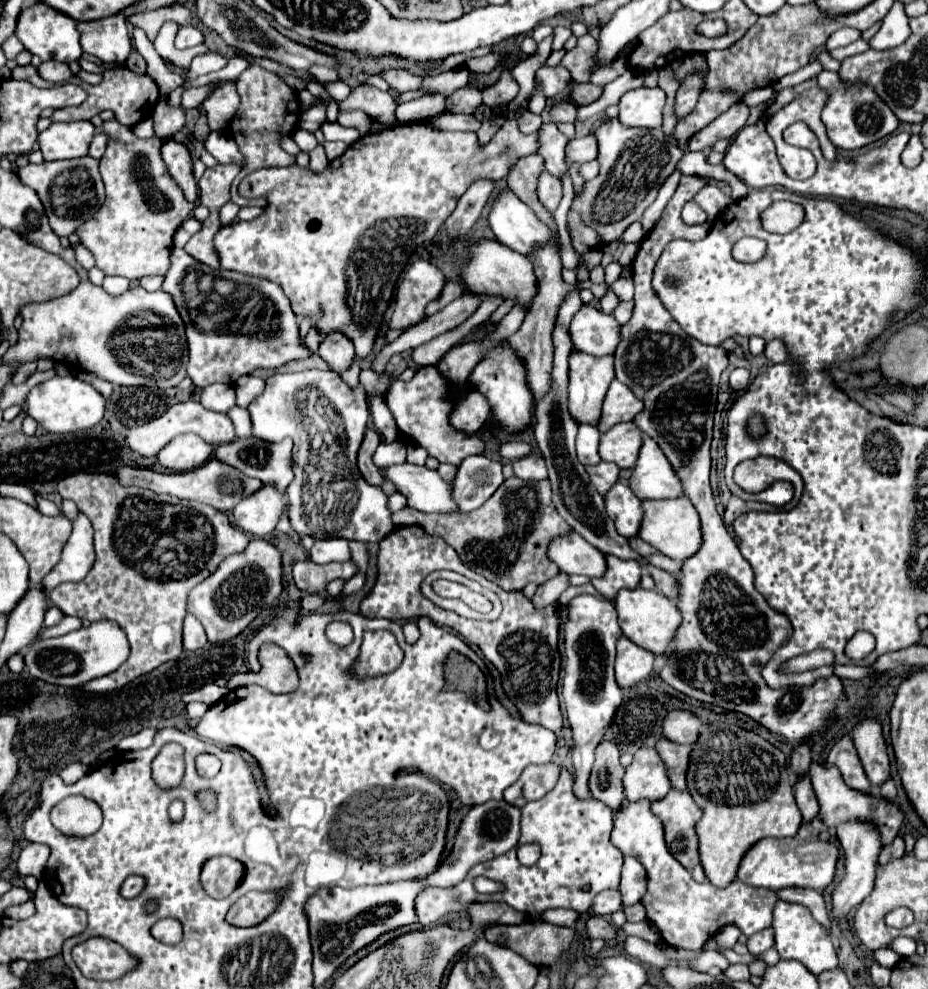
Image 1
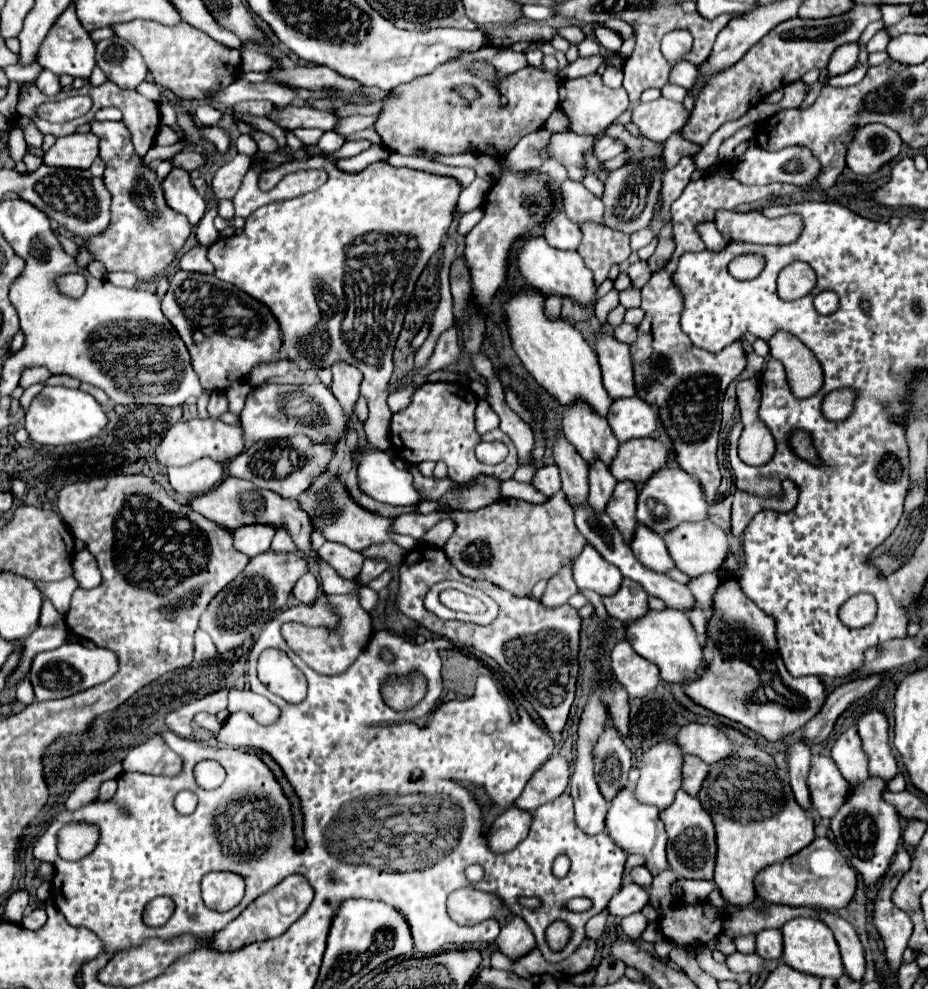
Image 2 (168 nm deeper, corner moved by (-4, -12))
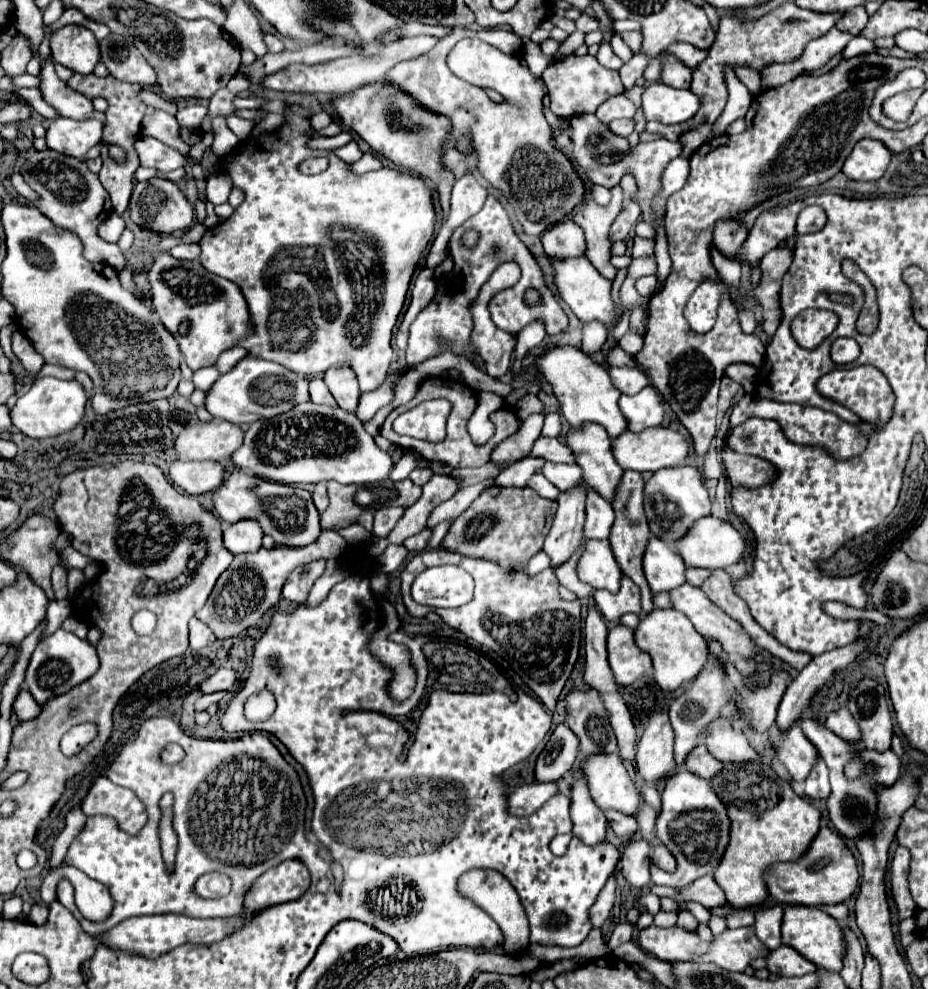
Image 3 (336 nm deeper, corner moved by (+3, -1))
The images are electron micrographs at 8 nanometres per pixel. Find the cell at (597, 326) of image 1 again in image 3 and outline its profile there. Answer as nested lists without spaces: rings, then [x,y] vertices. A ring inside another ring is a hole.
[[[607,365],[607,373],[609,373],[613,385],[625,395],[635,395],[649,383],[647,377],[639,369],[633,369],[633,367],[611,367],[611,365]]]

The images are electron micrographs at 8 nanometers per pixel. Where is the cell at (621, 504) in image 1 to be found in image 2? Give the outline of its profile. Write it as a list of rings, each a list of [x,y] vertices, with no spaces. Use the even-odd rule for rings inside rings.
[[[642,524],[636,528],[634,540],[630,542],[630,550],[634,552],[634,556],[638,558],[638,562],[642,566],[646,566],[658,574],[668,574],[672,568],[676,568],[662,536]]]

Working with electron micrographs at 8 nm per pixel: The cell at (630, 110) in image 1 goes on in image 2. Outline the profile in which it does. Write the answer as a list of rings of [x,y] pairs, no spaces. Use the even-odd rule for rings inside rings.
[[[664,96],[648,104],[638,104],[632,110],[632,122],[648,140],[654,142],[666,142],[668,136],[678,134],[688,118],[690,112],[684,108],[682,102],[674,102]]]

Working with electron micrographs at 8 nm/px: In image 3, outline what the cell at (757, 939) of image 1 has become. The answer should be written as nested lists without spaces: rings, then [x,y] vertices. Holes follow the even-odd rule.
[[[781,905],[755,913],[755,927],[753,927],[755,935],[769,951],[781,945],[781,919],[783,919]]]

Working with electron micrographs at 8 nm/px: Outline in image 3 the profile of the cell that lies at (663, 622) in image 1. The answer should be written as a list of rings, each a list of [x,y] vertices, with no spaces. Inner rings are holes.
[[[653,609],[649,615],[645,615],[635,629],[635,645],[651,655],[653,677],[663,691],[675,691],[685,681],[695,679],[709,655],[703,635],[697,633],[691,621],[675,609]]]

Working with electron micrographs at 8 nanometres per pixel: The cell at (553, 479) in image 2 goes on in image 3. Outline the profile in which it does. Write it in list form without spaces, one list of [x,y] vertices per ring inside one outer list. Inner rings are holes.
[[[545,463],[541,473],[559,489],[571,489],[571,485],[577,485],[583,475],[581,469],[577,465],[569,465],[569,463]]]

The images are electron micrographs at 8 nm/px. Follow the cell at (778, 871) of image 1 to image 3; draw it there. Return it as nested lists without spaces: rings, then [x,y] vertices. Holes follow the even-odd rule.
[[[821,827],[815,839],[811,841],[809,849],[797,861],[777,863],[765,877],[767,891],[779,903],[789,905],[835,905],[851,899],[853,891],[857,889],[857,863],[851,851],[833,829]]]

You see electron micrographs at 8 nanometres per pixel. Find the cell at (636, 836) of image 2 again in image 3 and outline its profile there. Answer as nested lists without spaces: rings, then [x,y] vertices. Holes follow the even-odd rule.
[[[619,755],[585,757],[581,759],[581,769],[589,779],[591,797],[599,809],[637,815],[641,797]]]

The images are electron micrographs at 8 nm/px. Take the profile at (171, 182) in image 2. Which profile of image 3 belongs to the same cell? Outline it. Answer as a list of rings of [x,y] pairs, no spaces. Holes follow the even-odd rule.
[[[153,177],[147,183],[137,183],[133,189],[133,195],[131,195],[129,209],[131,209],[131,219],[137,225],[149,227],[149,229],[159,231],[159,233],[175,233],[175,231],[189,229],[193,219],[195,219],[193,203],[179,189],[179,185],[173,181],[161,179],[161,177]]]

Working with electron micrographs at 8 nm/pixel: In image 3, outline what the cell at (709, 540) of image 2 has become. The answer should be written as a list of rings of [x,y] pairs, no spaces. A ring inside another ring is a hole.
[[[707,515],[707,517],[701,517],[699,521],[695,521],[687,529],[687,533],[679,541],[675,541],[675,551],[683,557],[685,565],[703,567],[709,571],[711,569],[725,569],[725,567],[737,563],[743,549],[745,549],[745,541],[739,535],[739,531],[733,525],[729,525],[727,521],[717,519],[713,515]]]

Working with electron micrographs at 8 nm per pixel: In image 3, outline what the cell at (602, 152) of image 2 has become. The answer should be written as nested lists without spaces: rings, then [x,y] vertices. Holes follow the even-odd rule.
[[[617,119],[617,121],[611,121],[609,123],[609,129],[611,129],[611,133],[615,133],[619,137],[627,137],[633,131],[633,119],[627,119],[627,121]]]

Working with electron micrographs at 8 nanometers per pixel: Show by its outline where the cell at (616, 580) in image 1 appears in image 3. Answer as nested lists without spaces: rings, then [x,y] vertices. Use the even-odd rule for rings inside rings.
[[[627,575],[621,577],[619,593],[609,593],[599,589],[595,591],[593,599],[599,611],[603,613],[603,617],[609,621],[619,621],[619,617],[625,613],[641,613],[639,587]]]

